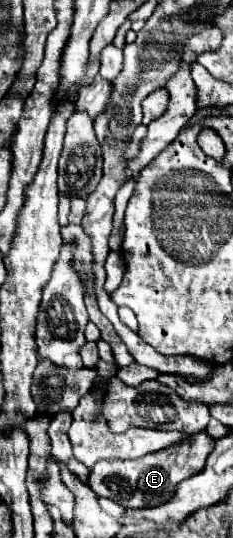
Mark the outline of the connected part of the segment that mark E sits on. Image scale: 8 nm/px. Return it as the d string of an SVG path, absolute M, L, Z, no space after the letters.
M197 432L191 434L189 440L169 446L161 452L151 452L137 460L99 460L89 476L89 486L97 496L105 496L121 504L123 508L143 508L143 506L155 506L165 504L177 488L181 480L187 480L189 476L195 476L205 466L205 458L213 450L215 440L205 434Z

